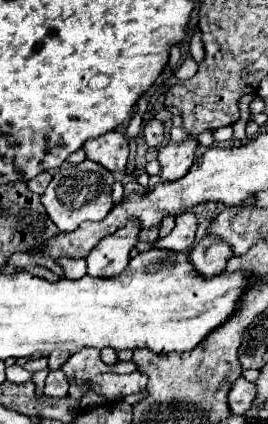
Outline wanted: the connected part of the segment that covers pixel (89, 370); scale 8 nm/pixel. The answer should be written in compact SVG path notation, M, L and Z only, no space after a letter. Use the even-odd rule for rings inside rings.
M82 348L76 354L72 354L62 366L60 370L68 376L68 378L78 378L88 382L92 376L102 374L102 372L112 372L112 374L130 374L134 372L134 364L132 362L116 362L116 364L106 364L100 360L100 350L98 348Z

